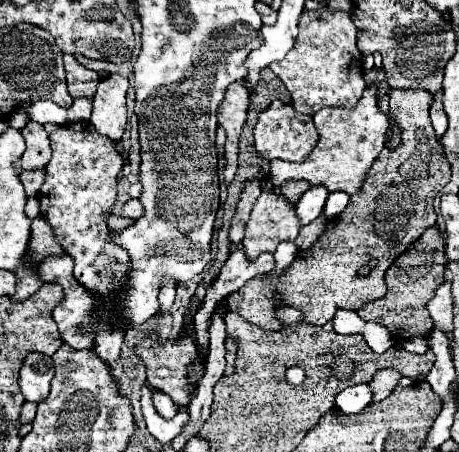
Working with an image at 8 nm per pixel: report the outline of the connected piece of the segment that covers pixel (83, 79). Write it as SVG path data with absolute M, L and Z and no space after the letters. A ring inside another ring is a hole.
M65 54L63 56L65 62L65 72L67 72L67 86L69 86L69 94L73 98L79 96L93 96L99 84L99 74L93 70L87 70L85 66L81 66L73 54Z

